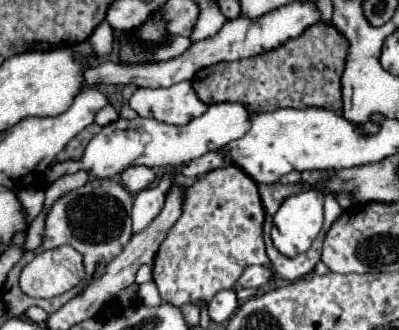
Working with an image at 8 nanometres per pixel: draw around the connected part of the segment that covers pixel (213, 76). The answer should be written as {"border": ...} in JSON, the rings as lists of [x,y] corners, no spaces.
{"border":[[[320,22],[276,50],[236,62],[218,62],[214,66],[206,66],[194,74],[192,86],[198,98],[206,104],[238,102],[254,112],[276,108],[324,108],[340,112],[340,78],[346,66],[348,48],[350,42],[344,34],[340,34],[334,26]]]}

